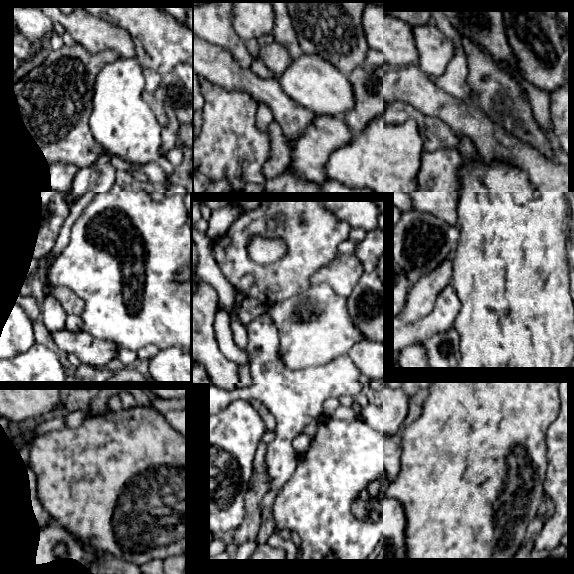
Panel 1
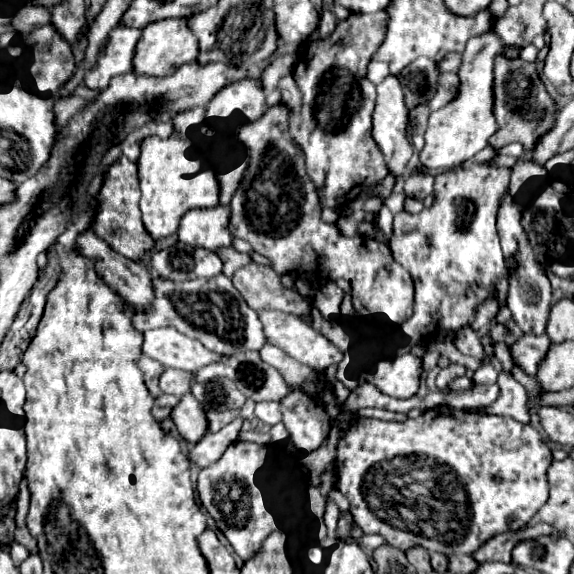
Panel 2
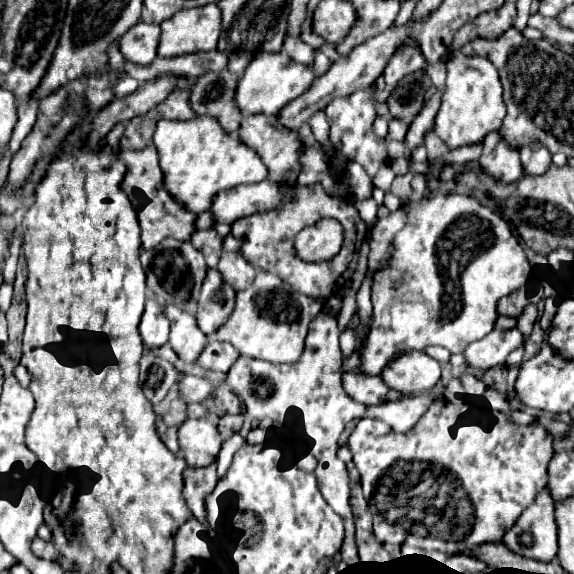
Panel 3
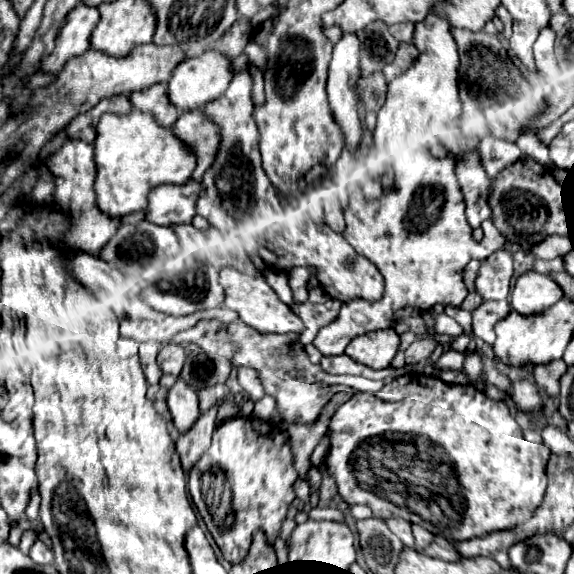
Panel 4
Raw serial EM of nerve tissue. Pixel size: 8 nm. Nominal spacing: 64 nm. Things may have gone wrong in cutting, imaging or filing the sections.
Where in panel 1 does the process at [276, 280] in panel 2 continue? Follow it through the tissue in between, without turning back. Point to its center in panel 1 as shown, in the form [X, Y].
[343, 275]

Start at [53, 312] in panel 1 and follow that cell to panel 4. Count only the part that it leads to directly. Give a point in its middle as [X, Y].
[492, 283]

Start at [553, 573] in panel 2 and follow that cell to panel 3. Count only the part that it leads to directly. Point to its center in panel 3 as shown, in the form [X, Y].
[535, 535]

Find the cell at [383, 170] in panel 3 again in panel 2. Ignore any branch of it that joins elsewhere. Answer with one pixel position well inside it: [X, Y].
[453, 253]

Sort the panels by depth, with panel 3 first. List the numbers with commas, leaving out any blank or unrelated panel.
3, 1, 4, 2

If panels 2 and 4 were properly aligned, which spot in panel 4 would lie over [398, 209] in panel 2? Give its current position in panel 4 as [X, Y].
[355, 199]

